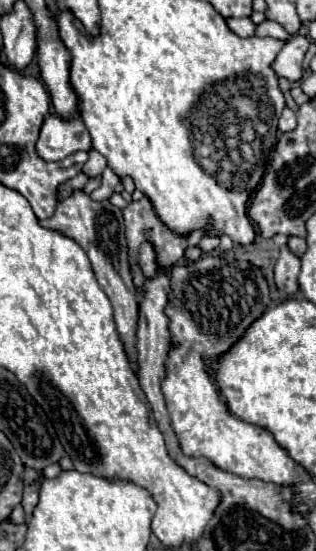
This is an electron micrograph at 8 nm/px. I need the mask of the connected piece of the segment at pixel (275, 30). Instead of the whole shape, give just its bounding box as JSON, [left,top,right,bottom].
[255,20,289,40]

